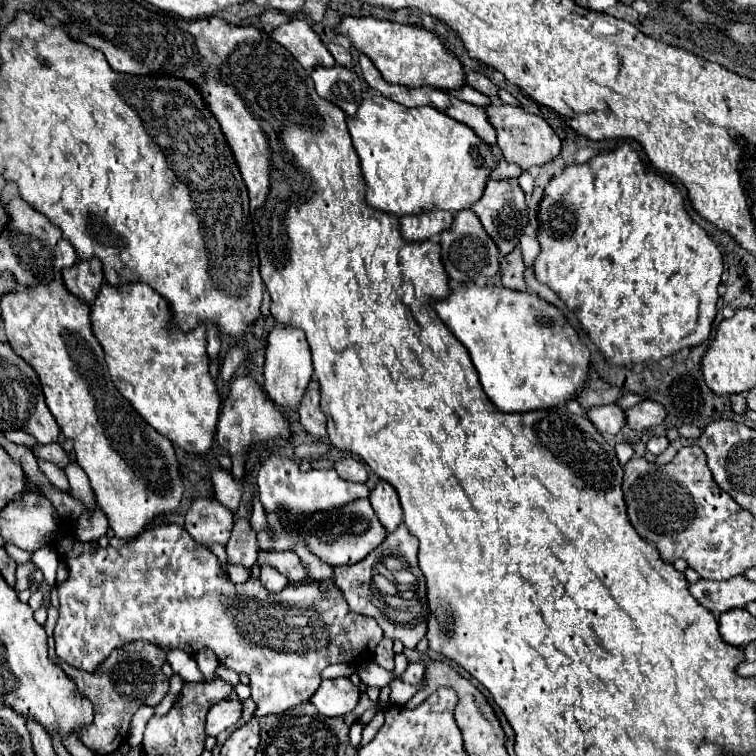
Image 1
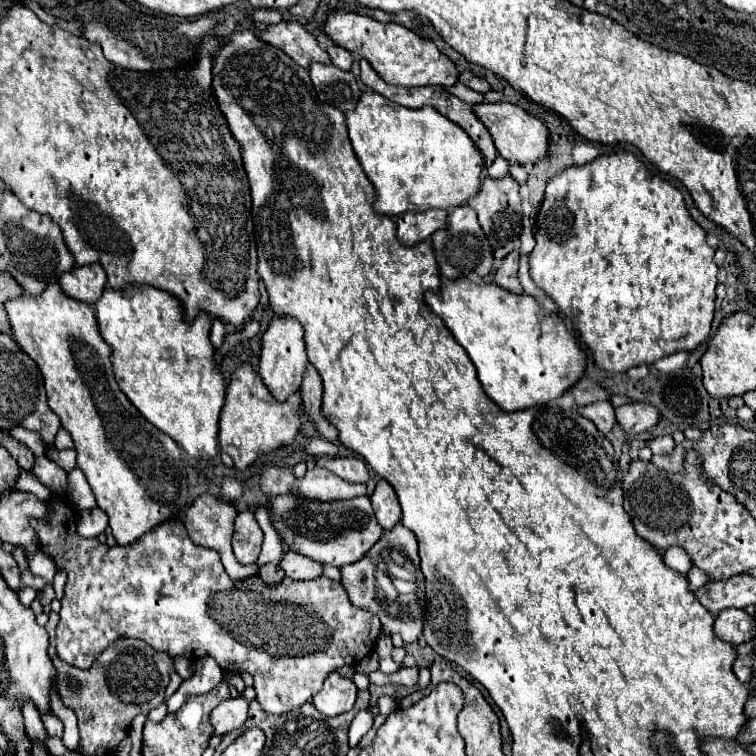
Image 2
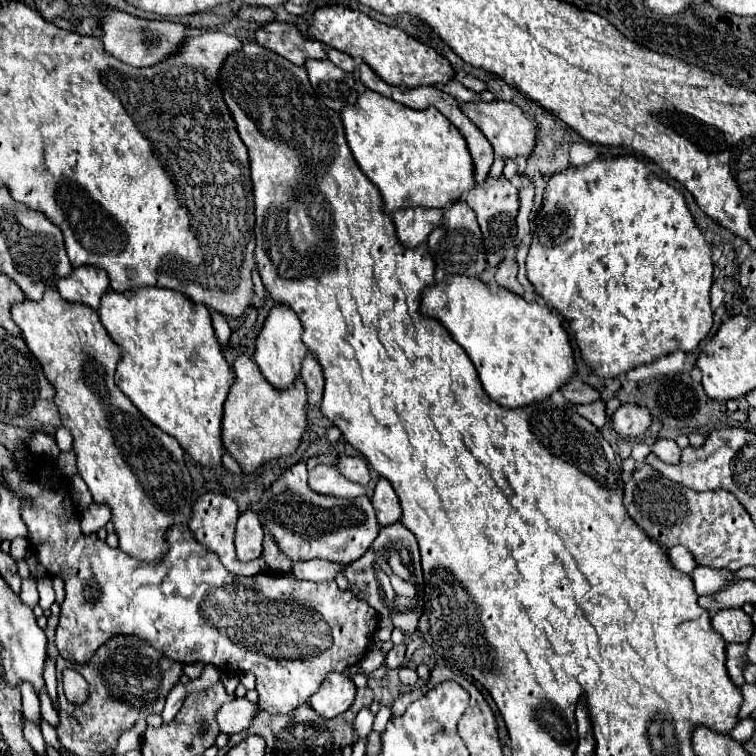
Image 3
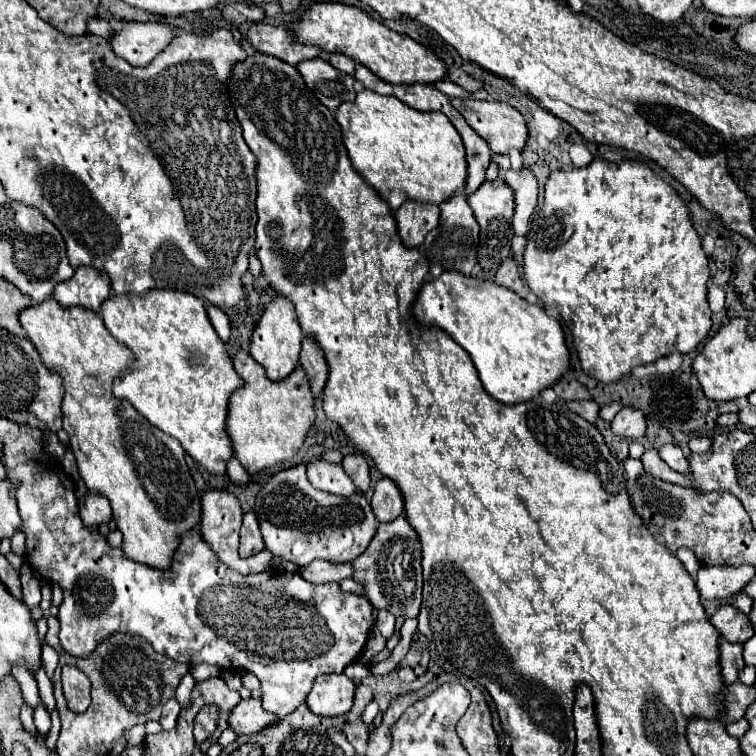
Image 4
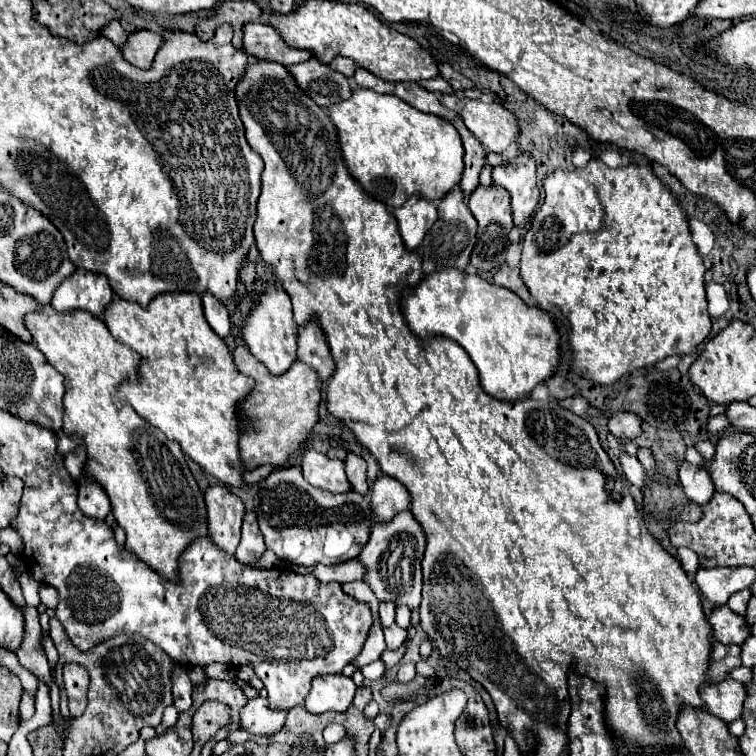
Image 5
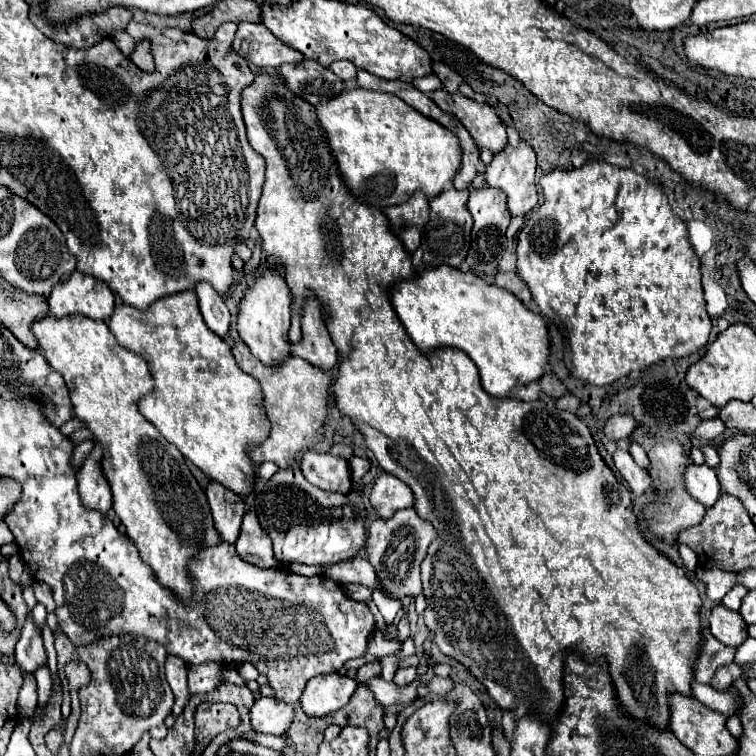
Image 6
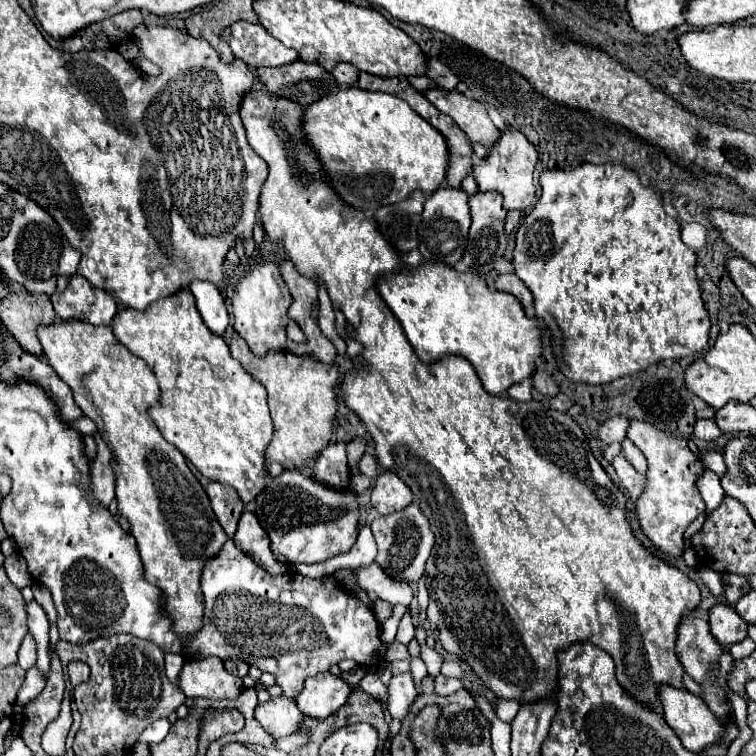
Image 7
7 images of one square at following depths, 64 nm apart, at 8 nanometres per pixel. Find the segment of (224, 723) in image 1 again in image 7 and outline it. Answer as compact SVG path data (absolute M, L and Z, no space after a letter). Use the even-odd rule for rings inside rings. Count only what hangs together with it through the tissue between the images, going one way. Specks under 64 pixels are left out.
M276 696L270 698L268 702L260 702L256 712L254 712L258 724L270 732L274 738L290 736L298 730L302 712L298 710L296 702L286 698L286 696Z

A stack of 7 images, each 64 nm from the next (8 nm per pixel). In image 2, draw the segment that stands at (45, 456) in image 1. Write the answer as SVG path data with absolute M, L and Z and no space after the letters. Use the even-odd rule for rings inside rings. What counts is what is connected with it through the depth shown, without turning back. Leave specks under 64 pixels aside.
M50 446L50 448L46 448L46 456L48 456L52 462L56 462L60 468L64 468L66 472L76 466L76 452L74 452L72 448L58 450L56 446Z

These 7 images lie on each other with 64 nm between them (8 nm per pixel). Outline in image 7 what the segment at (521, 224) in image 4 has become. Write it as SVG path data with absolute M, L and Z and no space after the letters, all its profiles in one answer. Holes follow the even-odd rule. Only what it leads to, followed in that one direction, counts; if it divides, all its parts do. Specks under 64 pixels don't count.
M510 130L502 132L502 140L488 152L488 156L474 166L474 176L478 180L478 190L496 190L504 196L506 210L526 210L536 202L536 188L532 184L532 174L536 166L538 154L536 148L524 138L524 134Z

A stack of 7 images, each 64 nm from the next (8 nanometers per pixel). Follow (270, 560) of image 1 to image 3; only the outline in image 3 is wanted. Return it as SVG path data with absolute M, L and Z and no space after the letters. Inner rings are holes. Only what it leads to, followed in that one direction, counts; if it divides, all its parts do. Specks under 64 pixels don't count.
M306 560L306 562L292 564L292 576L296 576L298 580L312 580L312 582L332 580L334 574L342 572L342 570L344 570L344 566L332 564L326 560Z

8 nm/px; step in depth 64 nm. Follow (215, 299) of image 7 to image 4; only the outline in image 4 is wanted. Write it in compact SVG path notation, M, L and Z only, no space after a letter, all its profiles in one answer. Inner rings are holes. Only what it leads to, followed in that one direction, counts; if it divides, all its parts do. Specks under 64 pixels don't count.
M208 304L208 316L210 316L210 322L212 322L216 334L220 336L220 340L222 340L222 342L228 342L228 338L230 338L230 334L232 334L232 332L230 332L228 316L226 316L220 308L210 306L210 304Z

